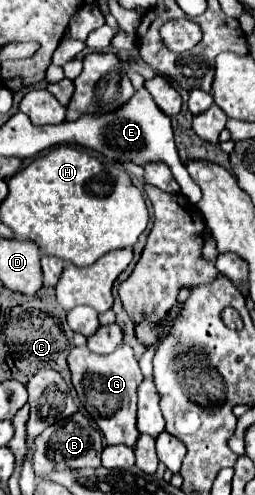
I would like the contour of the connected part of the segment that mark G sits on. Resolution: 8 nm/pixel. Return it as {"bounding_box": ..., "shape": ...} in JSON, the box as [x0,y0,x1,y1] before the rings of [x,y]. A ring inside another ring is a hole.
{"bounding_box":[67,344,143,450],"shape":[[[119,344],[115,352],[107,356],[93,354],[87,346],[71,348],[67,352],[67,364],[71,370],[71,382],[77,396],[83,402],[83,408],[101,428],[107,444],[125,444],[135,450],[135,442],[139,438],[137,430],[137,386],[143,382],[143,374],[139,370],[133,348],[127,344]],[[101,408],[111,408],[115,414],[101,420]]]}

